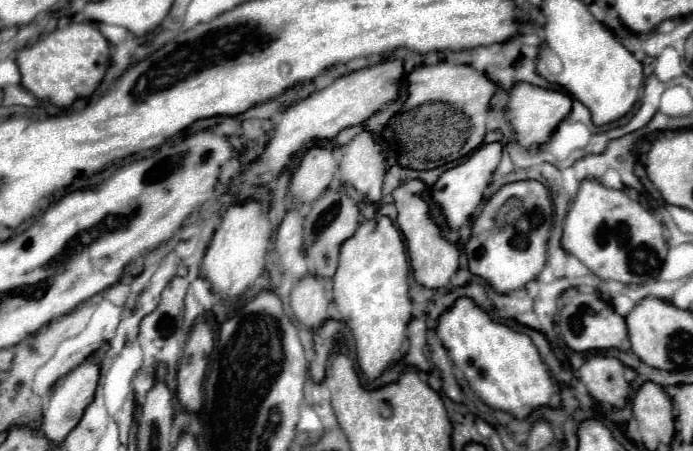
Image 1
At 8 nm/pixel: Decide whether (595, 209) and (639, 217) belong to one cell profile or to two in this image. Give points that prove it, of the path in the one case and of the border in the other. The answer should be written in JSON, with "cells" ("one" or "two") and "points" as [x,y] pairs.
{"cells":"one","points":[[625,212]]}

